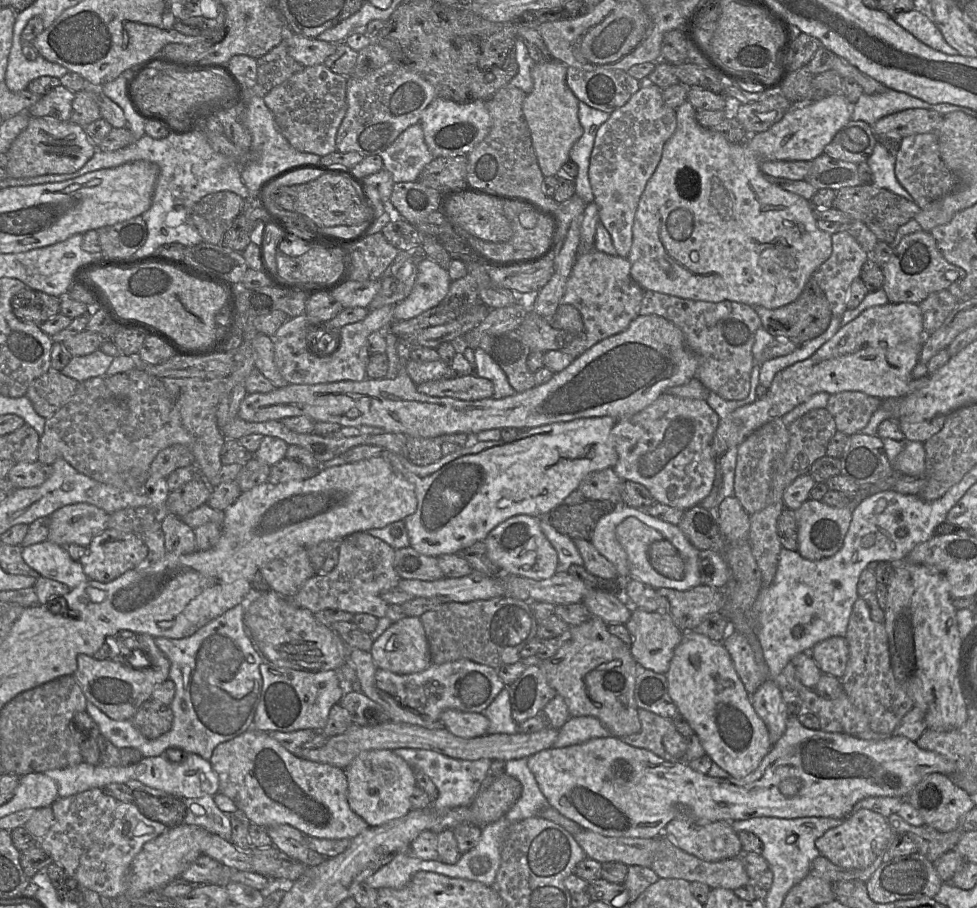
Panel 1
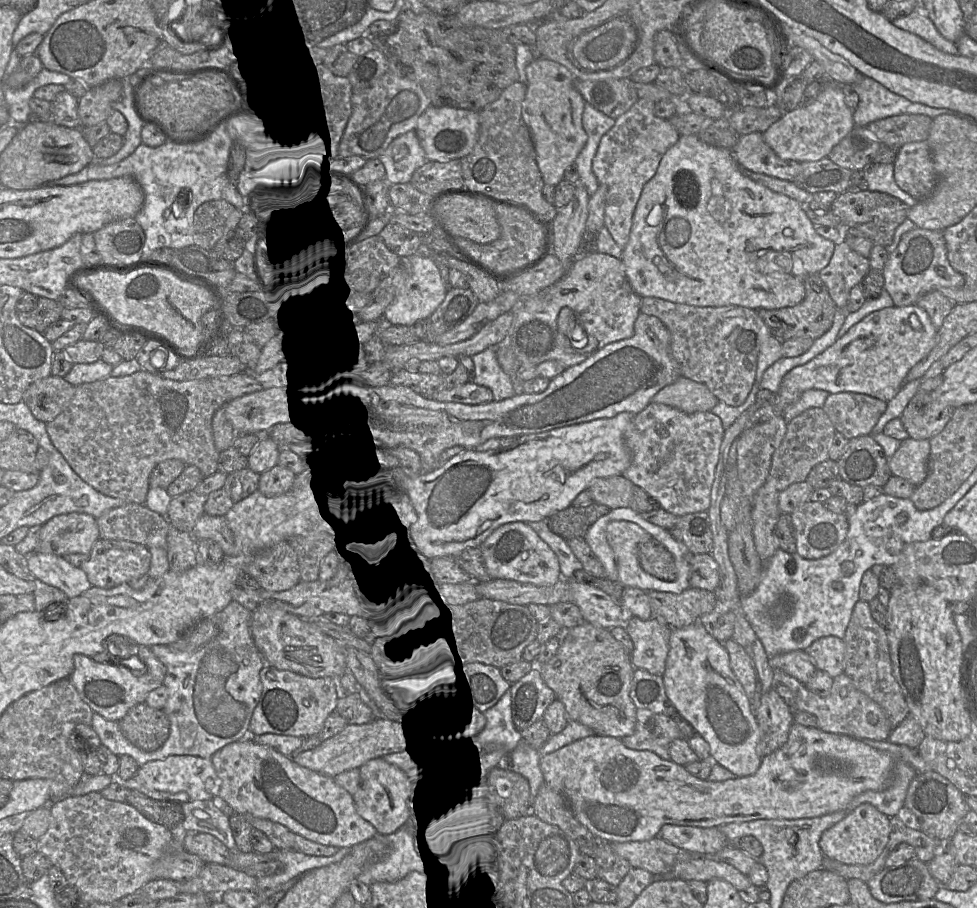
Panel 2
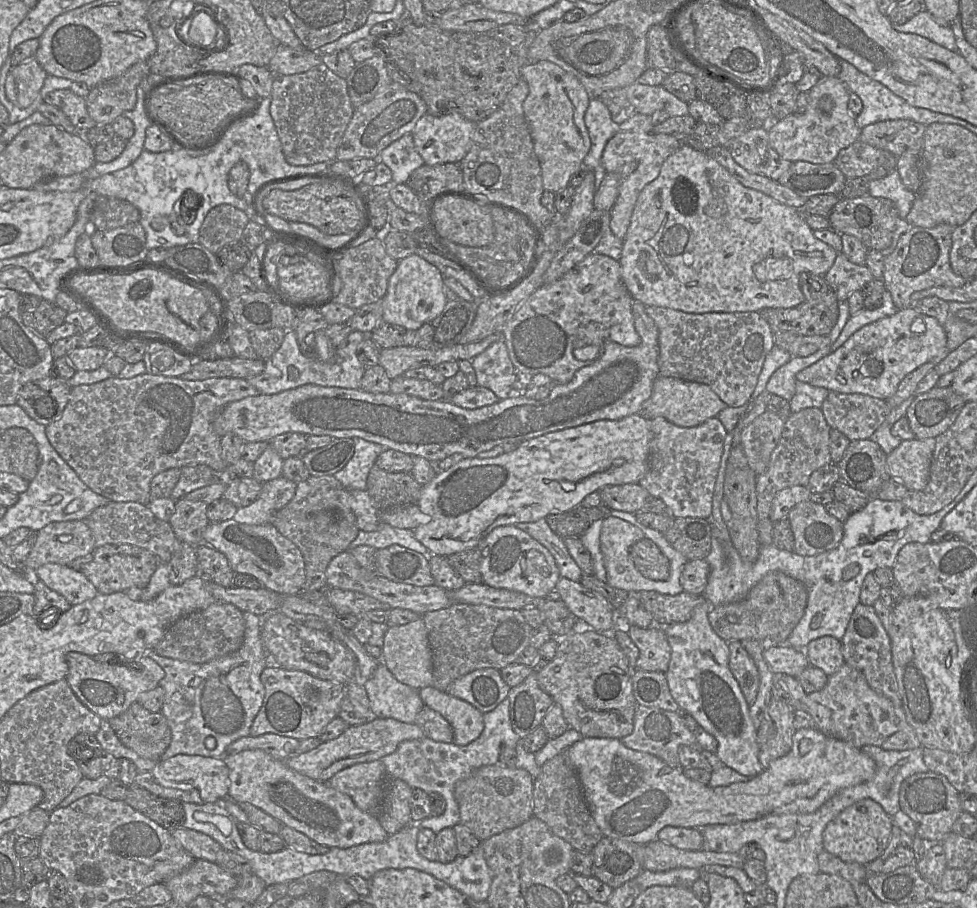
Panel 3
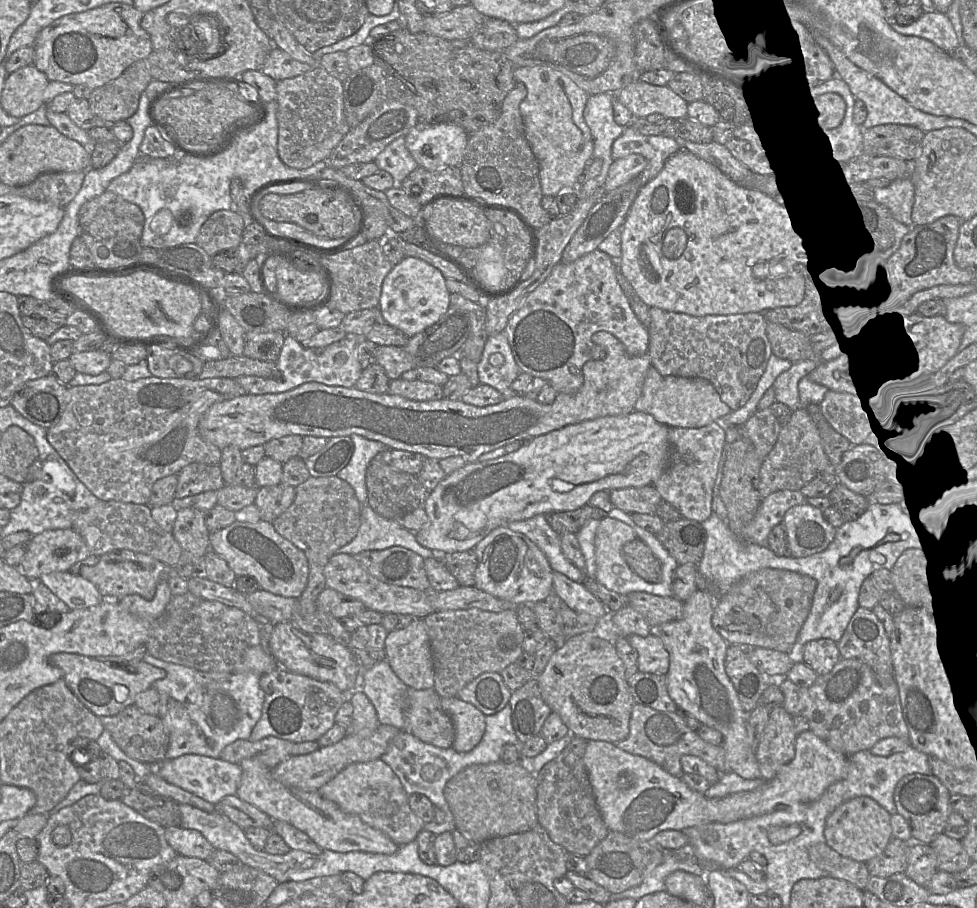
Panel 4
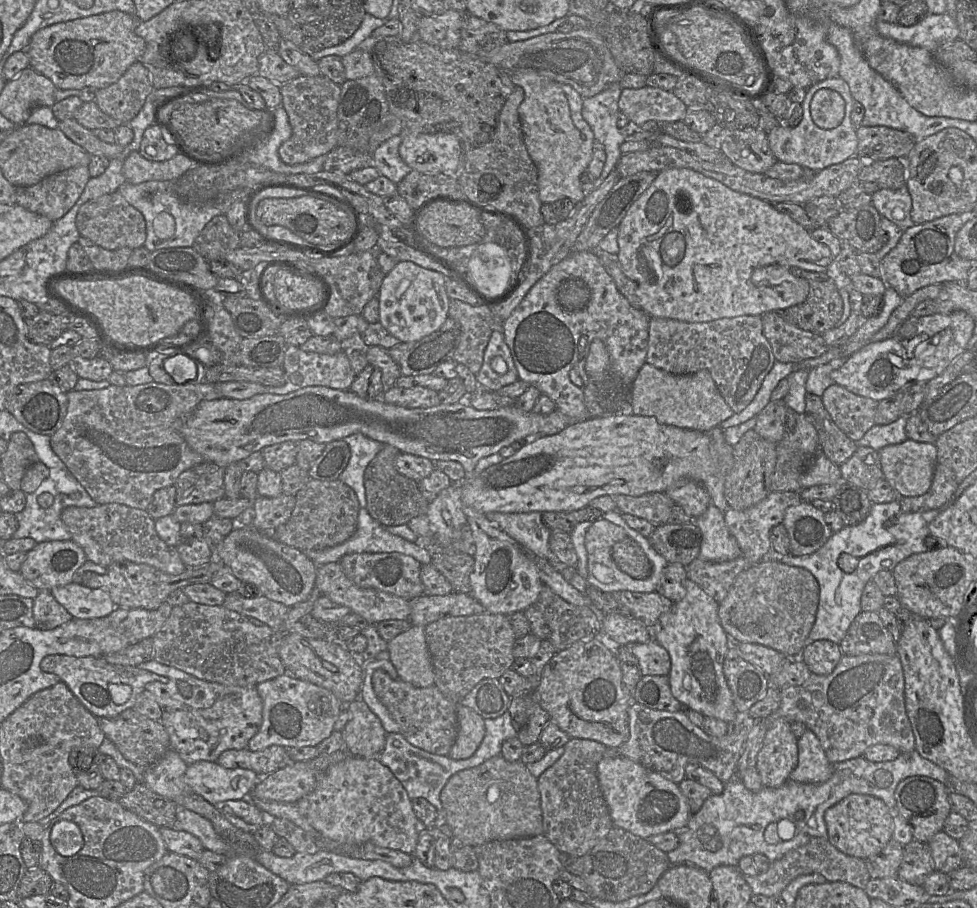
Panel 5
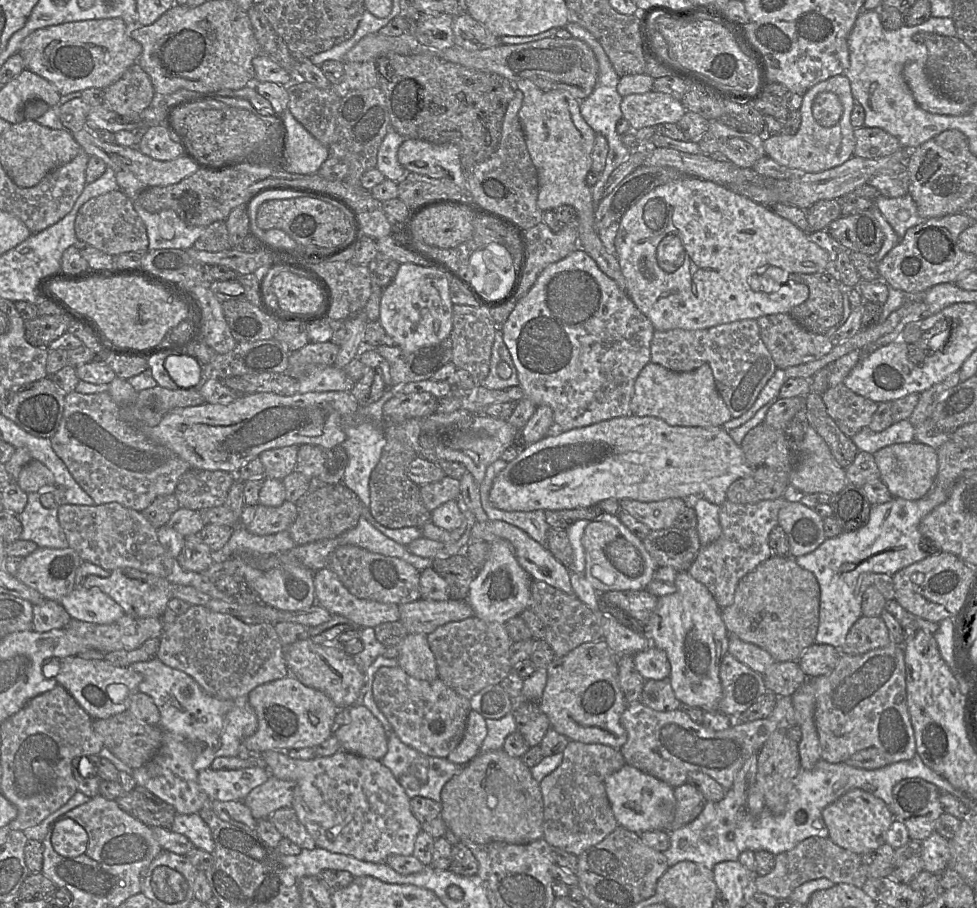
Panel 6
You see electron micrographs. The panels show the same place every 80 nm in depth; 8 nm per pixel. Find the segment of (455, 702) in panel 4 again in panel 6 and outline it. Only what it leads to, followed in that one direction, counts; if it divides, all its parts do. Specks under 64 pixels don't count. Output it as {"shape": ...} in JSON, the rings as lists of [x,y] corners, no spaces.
{"shape":[[[471,710],[467,718],[464,736],[447,759],[454,764],[465,766],[479,754],[486,736],[486,719],[478,712]]]}

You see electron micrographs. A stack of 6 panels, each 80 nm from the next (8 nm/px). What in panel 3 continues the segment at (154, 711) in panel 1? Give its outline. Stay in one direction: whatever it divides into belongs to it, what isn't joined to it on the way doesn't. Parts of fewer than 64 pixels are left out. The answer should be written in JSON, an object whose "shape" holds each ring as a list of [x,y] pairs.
{"shape":[[[139,702],[108,722],[121,743],[141,758],[160,761],[171,743],[172,732],[162,712],[151,712]]]}

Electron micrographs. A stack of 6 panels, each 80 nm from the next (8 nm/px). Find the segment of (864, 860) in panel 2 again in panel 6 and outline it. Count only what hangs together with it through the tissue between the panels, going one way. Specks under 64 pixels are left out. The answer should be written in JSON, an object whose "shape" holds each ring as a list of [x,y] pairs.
{"shape":[[[852,789],[843,794],[822,811],[829,838],[839,847],[857,855],[876,850],[885,843],[885,835],[894,821],[893,814],[883,800],[871,793]]]}

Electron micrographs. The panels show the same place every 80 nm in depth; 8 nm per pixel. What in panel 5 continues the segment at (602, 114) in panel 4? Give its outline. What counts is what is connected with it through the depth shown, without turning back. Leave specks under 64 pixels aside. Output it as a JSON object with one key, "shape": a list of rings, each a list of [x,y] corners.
{"shape":[[[614,82],[595,96],[584,98],[583,100],[582,116],[593,131],[596,144],[601,144],[606,153],[604,168],[601,175],[593,181],[593,189],[597,189],[604,182],[611,171],[616,168],[616,165],[622,156],[620,146],[625,141],[625,138],[621,133],[621,129],[617,126],[618,114],[620,112],[618,102],[621,91],[622,88],[620,82]]]}

